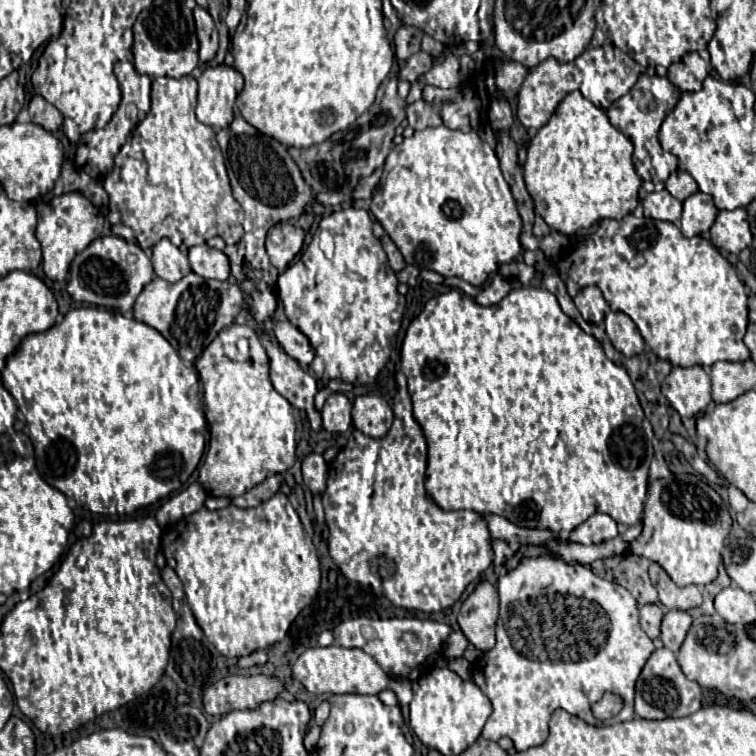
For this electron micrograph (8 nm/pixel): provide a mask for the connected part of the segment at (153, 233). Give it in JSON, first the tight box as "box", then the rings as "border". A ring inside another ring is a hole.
{"box":[103,75,244,251],"border":[[[187,75],[187,77],[181,77],[181,79],[171,79],[171,77],[155,77],[153,79],[153,87],[151,87],[151,111],[147,113],[147,117],[137,125],[137,129],[133,131],[133,139],[128,141],[123,147],[121,147],[120,151],[117,153],[117,157],[115,157],[115,167],[113,167],[113,171],[105,177],[105,181],[103,181],[103,187],[105,187],[105,191],[109,193],[109,221],[115,225],[115,223],[123,223],[123,225],[127,225],[127,227],[131,227],[133,229],[133,233],[135,233],[135,239],[137,239],[137,243],[139,243],[139,247],[143,249],[143,251],[147,251],[147,249],[151,249],[157,241],[161,241],[163,237],[167,237],[173,245],[177,245],[179,249],[191,249],[191,247],[195,247],[195,245],[201,245],[201,243],[205,243],[207,239],[211,239],[211,237],[215,237],[215,235],[219,235],[221,239],[225,239],[225,243],[237,243],[239,239],[241,239],[241,235],[243,235],[243,227],[242,221],[244,220],[244,212],[241,208],[241,205],[233,199],[233,195],[231,195],[231,185],[229,185],[229,179],[227,179],[227,173],[225,173],[225,159],[224,156],[221,155],[221,149],[219,149],[219,145],[217,145],[217,139],[215,139],[215,131],[209,127],[209,125],[203,125],[203,123],[199,123],[197,121],[197,117],[195,117],[195,101],[197,101],[197,81],[191,77],[191,75]]]}

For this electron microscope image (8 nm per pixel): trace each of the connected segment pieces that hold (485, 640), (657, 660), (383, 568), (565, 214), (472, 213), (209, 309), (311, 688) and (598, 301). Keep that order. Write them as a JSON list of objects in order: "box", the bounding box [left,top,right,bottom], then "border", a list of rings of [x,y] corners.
[{"box":[457,581,499,653],"border":[[[481,581],[477,589],[463,601],[457,619],[465,637],[483,653],[493,649],[495,645],[497,615],[499,593],[489,581]]]},{"box":[635,647,701,719],"border":[[[665,647],[655,649],[655,653],[645,663],[635,689],[635,713],[641,719],[667,719],[667,717],[687,717],[701,709],[701,687],[695,681],[689,681],[677,657]]]},{"box":[323,383,494,613],"border":[[[399,383],[393,411],[395,421],[389,435],[383,439],[371,439],[355,429],[349,443],[329,463],[329,481],[323,493],[325,523],[329,527],[329,553],[347,579],[359,583],[359,579],[367,579],[367,571],[371,571],[371,567],[377,567],[383,595],[393,605],[435,613],[451,607],[463,595],[465,587],[493,563],[494,554],[489,545],[491,535],[479,513],[441,511],[441,507],[425,491],[427,441],[413,417],[413,405],[406,383]]]},{"box":[523,91,643,237],"border":[[[579,91],[569,93],[559,103],[549,123],[543,125],[537,131],[537,135],[529,141],[523,175],[527,191],[531,193],[535,203],[535,213],[541,215],[553,231],[559,231],[563,235],[581,235],[581,237],[589,237],[591,233],[595,233],[601,219],[607,217],[621,219],[629,215],[639,205],[637,191],[643,183],[641,177],[635,173],[631,155],[633,155],[633,143],[609,123],[607,113],[595,107]]]},{"box":[371,125,521,287],"border":[[[445,125],[429,127],[429,129],[423,129],[423,131],[415,131],[415,135],[411,139],[405,139],[401,145],[395,145],[393,151],[389,153],[387,161],[385,161],[379,187],[373,193],[371,213],[383,225],[387,235],[393,239],[393,243],[401,251],[401,255],[403,255],[407,265],[415,265],[417,269],[429,269],[429,271],[435,271],[435,273],[439,273],[443,277],[459,277],[459,279],[465,279],[467,283],[471,283],[475,287],[481,287],[487,281],[487,277],[493,275],[499,269],[499,265],[511,263],[511,261],[515,261],[521,255],[521,241],[519,241],[519,235],[521,235],[521,217],[517,213],[515,199],[513,199],[511,189],[509,189],[507,181],[503,179],[503,173],[499,169],[499,159],[497,159],[496,151],[493,151],[485,141],[481,141],[481,137],[475,131],[463,133],[463,131],[449,129]]]},{"box":[133,269,243,363],"border":[[[191,269],[191,273],[177,283],[155,277],[137,297],[133,317],[157,329],[179,351],[179,357],[183,361],[193,363],[203,353],[203,349],[235,321],[237,313],[241,311],[241,301],[243,295],[237,285],[231,285],[227,281],[203,279]]]},{"box":[293,647,389,695],"border":[[[313,647],[307,649],[293,665],[293,677],[297,677],[309,693],[315,695],[333,695],[333,693],[363,693],[379,695],[387,689],[389,675],[361,649],[345,647]]]},{"box":[573,285,610,323],"border":[[[591,285],[581,289],[575,297],[573,297],[579,313],[583,315],[585,321],[589,323],[601,323],[605,315],[610,311],[609,305],[603,299],[603,293],[599,291],[599,287]]]}]

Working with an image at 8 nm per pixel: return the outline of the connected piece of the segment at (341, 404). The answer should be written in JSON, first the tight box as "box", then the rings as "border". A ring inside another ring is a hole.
{"box":[321,393,351,433],"border":[[[333,393],[321,411],[323,427],[329,433],[345,433],[351,429],[351,403],[343,393]]]}

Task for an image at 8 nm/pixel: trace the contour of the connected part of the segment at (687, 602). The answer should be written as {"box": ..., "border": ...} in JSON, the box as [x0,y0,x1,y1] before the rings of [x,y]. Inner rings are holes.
{"box":[649,563,701,611],"border":[[[651,563],[649,567],[649,575],[653,577],[653,585],[659,591],[659,601],[667,607],[667,609],[679,609],[679,611],[689,611],[693,607],[701,605],[701,593],[695,585],[687,585],[687,587],[677,587],[671,577],[657,565]]]}

